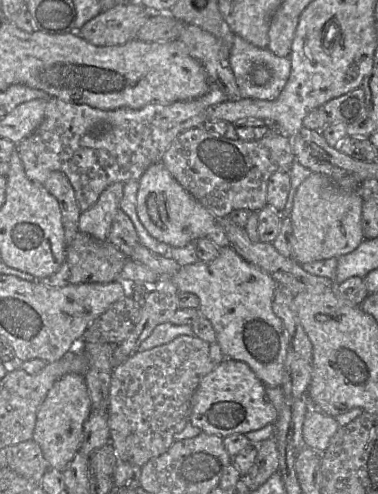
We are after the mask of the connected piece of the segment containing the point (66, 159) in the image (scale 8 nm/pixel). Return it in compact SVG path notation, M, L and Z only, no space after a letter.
M49 97L43 121L16 150L26 176L43 184L50 173L64 173L74 191L80 210L86 211L100 194L116 182L139 181L153 164L161 162L172 141L188 129L203 127L209 121L207 108L198 100L169 104L148 104L140 109L103 110L86 104Z

